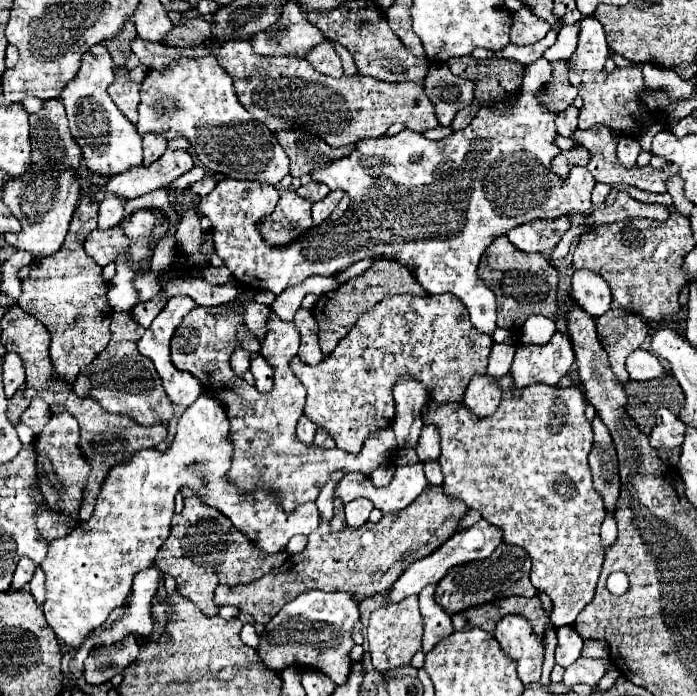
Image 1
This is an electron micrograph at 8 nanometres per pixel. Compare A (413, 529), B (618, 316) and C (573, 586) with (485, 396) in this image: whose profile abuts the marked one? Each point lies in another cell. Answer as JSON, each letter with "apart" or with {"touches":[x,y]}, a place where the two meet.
{"A":"apart","B":"apart","C":{"touches":[476,415]}}

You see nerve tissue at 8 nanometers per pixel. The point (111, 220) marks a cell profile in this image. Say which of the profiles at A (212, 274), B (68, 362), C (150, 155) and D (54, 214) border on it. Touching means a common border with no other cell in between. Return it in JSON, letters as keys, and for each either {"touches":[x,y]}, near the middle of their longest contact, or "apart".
{"A":"apart","B":{"touches":[96,214]},"C":"apart","D":"apart"}

